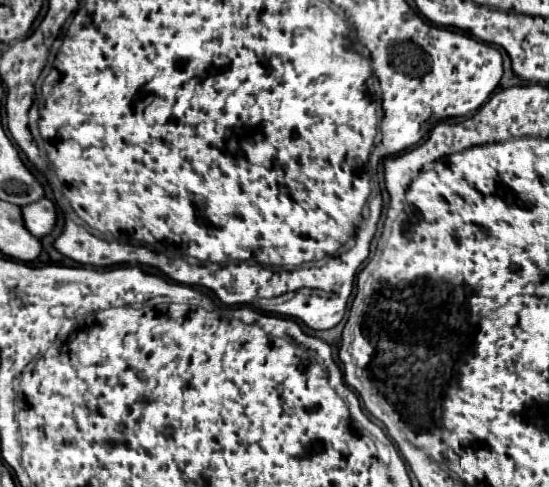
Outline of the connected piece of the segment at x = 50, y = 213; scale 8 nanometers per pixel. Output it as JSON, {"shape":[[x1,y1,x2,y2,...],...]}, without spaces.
{"shape":[[45,197,35,201,33,205,23,205,21,215,25,229,35,237,47,235,55,225,55,205]]}

